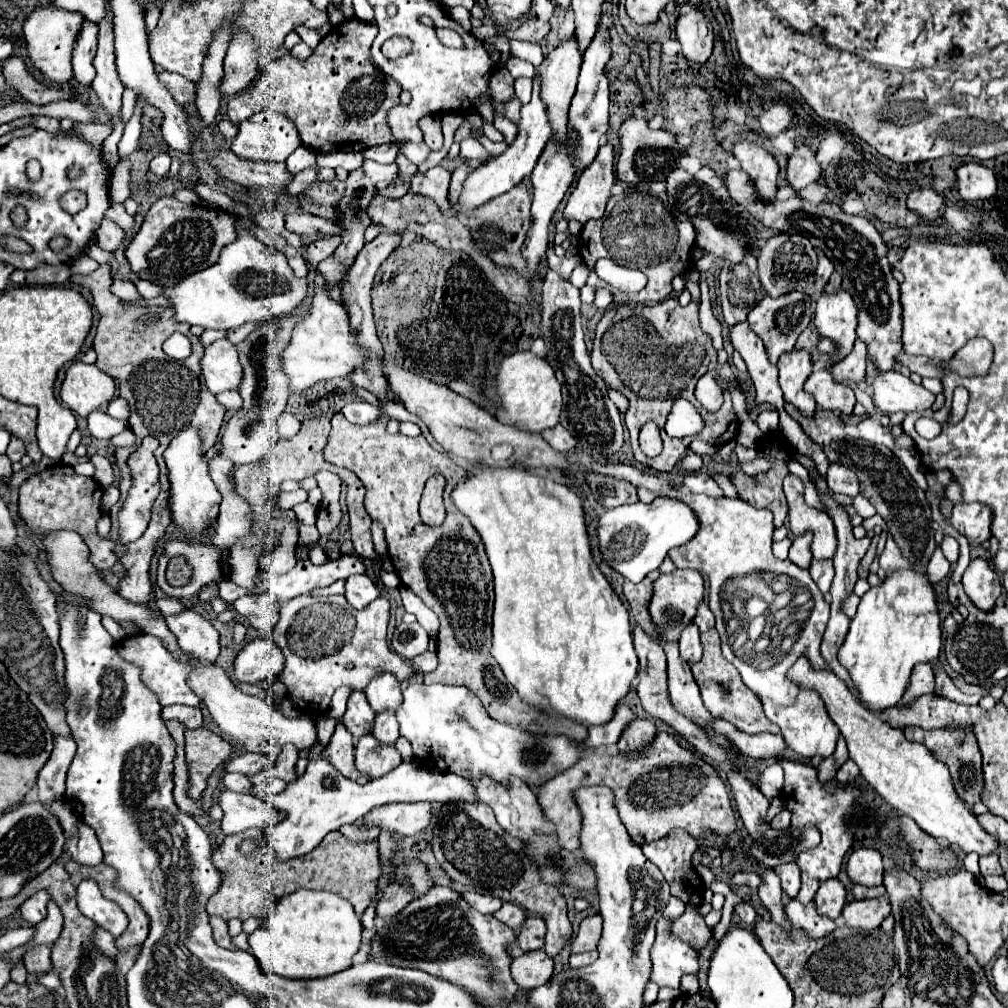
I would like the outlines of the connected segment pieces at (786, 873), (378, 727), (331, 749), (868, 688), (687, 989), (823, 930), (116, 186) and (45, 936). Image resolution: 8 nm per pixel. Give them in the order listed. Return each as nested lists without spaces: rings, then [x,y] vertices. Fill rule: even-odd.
[[[788,862],[788,864],[780,864],[774,868],[782,880],[782,890],[790,896],[796,898],[796,894],[800,892],[800,868],[796,866],[796,862]]]
[[[384,710],[376,714],[376,724],[372,734],[384,742],[384,744],[394,744],[400,736],[398,732],[398,720],[396,720],[396,712],[394,710]]]
[[[338,720],[336,724],[336,730],[330,738],[330,744],[326,746],[326,756],[328,760],[332,760],[332,764],[336,766],[336,770],[340,770],[346,778],[358,782],[358,780],[364,780],[364,782],[358,782],[358,784],[366,784],[370,778],[366,774],[360,774],[356,764],[354,764],[354,740],[352,740],[352,734],[344,728],[344,724]]]
[[[904,568],[886,574],[880,586],[870,588],[862,596],[838,660],[848,668],[868,708],[878,712],[900,702],[914,664],[936,660],[940,646],[936,590],[924,572]]]
[[[686,975],[681,979],[680,991],[682,994],[695,994],[699,992],[700,986],[696,975]]]
[[[790,900],[790,904],[784,906],[784,912],[794,926],[804,928],[808,932],[808,936],[814,936],[814,938],[826,936],[828,932],[832,932],[836,928],[834,920],[818,914],[814,902],[802,906],[798,900]]]
[[[122,158],[116,168],[114,168],[114,176],[112,176],[112,184],[110,184],[110,198],[112,202],[124,202],[130,196],[130,160]]]
[[[50,900],[48,902],[48,916],[44,922],[36,926],[36,934],[32,938],[34,944],[52,944],[62,932],[62,912],[57,904]]]

